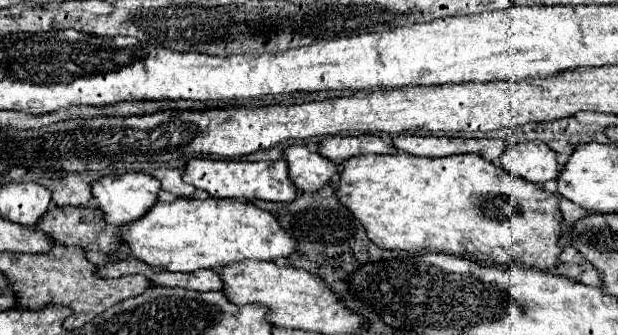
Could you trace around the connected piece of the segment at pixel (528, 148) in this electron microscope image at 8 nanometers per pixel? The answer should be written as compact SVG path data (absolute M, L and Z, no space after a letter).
M538 139L510 145L502 155L502 167L532 183L552 181L560 175L556 151Z

